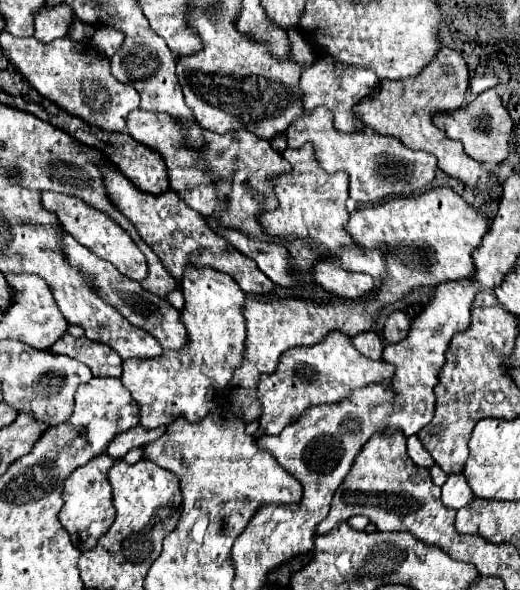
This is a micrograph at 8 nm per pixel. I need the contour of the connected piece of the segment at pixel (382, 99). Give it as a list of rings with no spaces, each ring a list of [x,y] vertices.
[[[441,47],[435,59],[429,61],[417,75],[407,77],[403,81],[381,79],[379,85],[353,107],[353,115],[367,129],[397,137],[409,149],[435,155],[439,169],[443,169],[451,177],[461,179],[469,187],[475,187],[483,193],[501,195],[501,183],[497,181],[497,177],[491,171],[483,169],[481,163],[469,159],[463,151],[463,145],[449,139],[431,121],[431,115],[437,111],[459,109],[463,105],[467,87],[469,87],[469,71],[463,57],[453,49]]]

